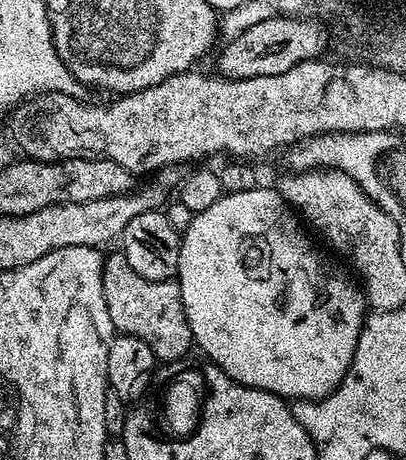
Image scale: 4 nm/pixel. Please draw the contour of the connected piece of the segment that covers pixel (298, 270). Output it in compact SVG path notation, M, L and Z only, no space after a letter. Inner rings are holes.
M265 184L257 185L252 191L223 193L222 197L216 200L216 204L212 204L212 208L204 208L204 212L195 214L192 224L188 224L188 228L181 231L176 281L184 304L186 322L190 325L194 337L194 346L202 349L210 357L207 359L213 365L220 367L233 382L279 394L287 400L317 400L332 393L342 382L342 377L346 375L346 369L350 366L362 331L362 324L368 317L368 307L361 289L353 281L350 283L346 278L326 278L326 266L318 262L322 254L314 247L313 240L315 241L304 229L299 215L291 210L290 205L283 200L277 189L270 187L269 190Z

